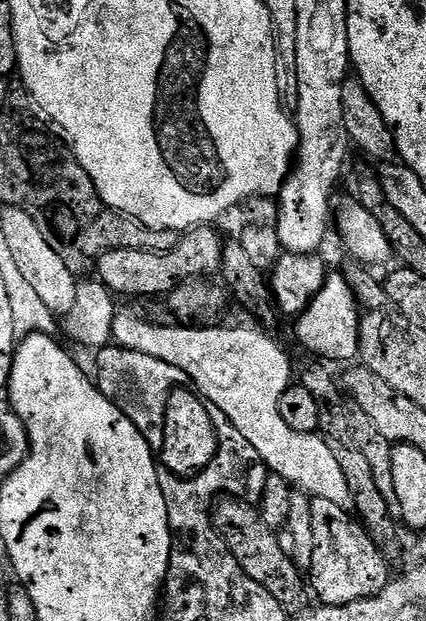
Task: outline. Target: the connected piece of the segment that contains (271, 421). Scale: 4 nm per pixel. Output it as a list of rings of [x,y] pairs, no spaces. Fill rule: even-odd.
[[[116,311],[113,318],[112,341],[125,350],[137,350],[137,354],[149,354],[149,358],[161,358],[161,362],[169,362],[169,366],[177,366],[177,370],[185,370],[189,374],[193,387],[203,395],[204,400],[213,402],[225,418],[237,430],[241,430],[245,442],[257,450],[257,454],[274,475],[285,478],[300,493],[312,498],[326,498],[336,506],[354,509],[348,483],[340,464],[332,457],[320,435],[297,434],[297,430],[289,430],[289,425],[281,419],[279,399],[293,383],[291,377],[291,360],[283,353],[283,348],[271,336],[258,332],[255,328],[199,328],[203,326],[175,326],[179,328],[162,328],[151,320],[142,320],[131,312]]]

